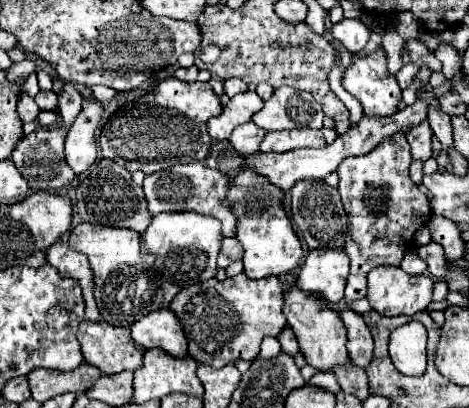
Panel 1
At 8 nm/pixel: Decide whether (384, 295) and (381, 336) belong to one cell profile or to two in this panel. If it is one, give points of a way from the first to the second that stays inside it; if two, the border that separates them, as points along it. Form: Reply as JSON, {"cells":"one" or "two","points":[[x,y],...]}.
{"cells":"two","points":[[372,309],[375,312],[378,312],[378,315],[381,316],[397,317],[405,315],[412,317]]}

